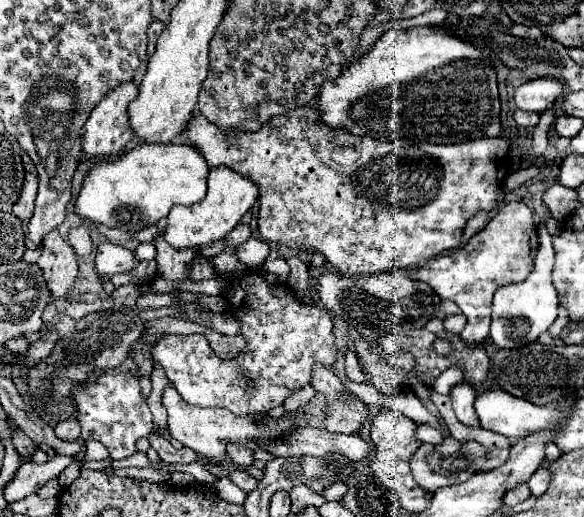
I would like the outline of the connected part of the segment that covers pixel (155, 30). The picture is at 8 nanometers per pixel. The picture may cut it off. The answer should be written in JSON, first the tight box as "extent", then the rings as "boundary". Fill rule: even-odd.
{"extent":[148,22,166,56],"boundary":[[[152,22],[152,24],[150,24],[150,28],[148,28],[148,56],[154,54],[156,40],[158,40],[158,36],[162,34],[164,28],[166,28],[166,24],[162,24],[162,22]]]}

